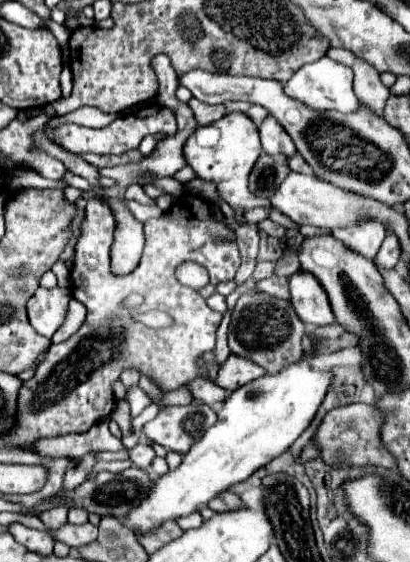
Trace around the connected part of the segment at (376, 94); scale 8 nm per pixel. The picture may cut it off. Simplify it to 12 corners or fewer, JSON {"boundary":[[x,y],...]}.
{"boundary":[[348,49],[328,55],[352,67],[354,93],[374,113],[382,113],[390,91],[370,63]]}

